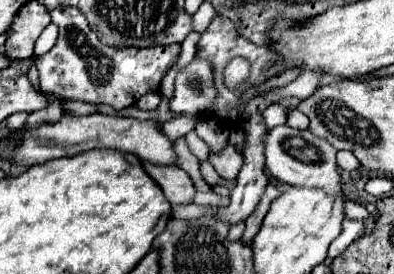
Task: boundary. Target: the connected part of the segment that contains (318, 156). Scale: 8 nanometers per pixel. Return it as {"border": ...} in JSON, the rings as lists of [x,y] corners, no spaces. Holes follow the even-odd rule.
{"border":[[[277,126],[273,130],[267,132],[265,138],[265,156],[267,156],[267,170],[281,182],[289,184],[289,186],[301,186],[301,188],[321,188],[325,190],[325,194],[329,196],[339,196],[343,192],[343,178],[337,172],[337,160],[335,160],[335,148],[323,140],[313,136],[309,130],[295,130],[289,126]],[[293,140],[301,140],[305,142],[313,154],[309,160],[301,158],[299,150],[295,150]]]}

